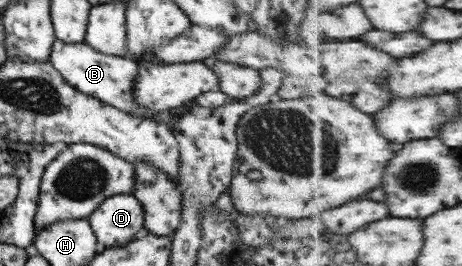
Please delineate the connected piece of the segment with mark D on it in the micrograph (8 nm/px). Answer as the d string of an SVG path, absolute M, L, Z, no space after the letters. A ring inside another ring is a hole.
M132 194L106 198L88 216L99 247L113 248L139 239L144 230L141 203Z

